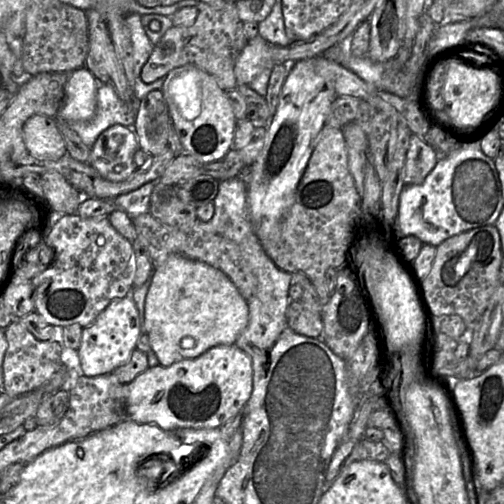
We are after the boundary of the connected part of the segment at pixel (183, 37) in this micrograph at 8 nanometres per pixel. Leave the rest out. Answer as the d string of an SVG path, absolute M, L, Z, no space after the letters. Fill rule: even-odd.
M199 2L196 20L191 26L170 27L161 39L154 44L153 50L144 64L141 77L151 83L164 78L174 68L187 64L195 65L210 74L224 91L236 89L234 74L235 61L246 44L243 21L239 18L235 2L208 4Z

